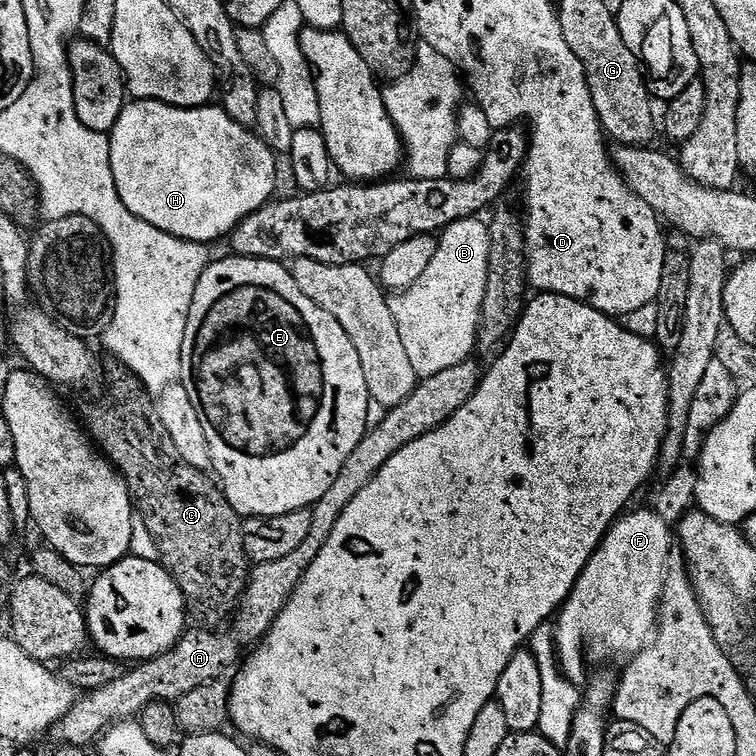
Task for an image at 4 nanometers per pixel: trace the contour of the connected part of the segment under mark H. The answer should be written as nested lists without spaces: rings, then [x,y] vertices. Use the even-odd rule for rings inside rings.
[[[132,100],[125,103],[118,122],[112,127],[108,136],[110,142],[110,170],[114,170],[114,186],[118,186],[118,198],[142,222],[150,222],[150,226],[158,226],[158,230],[166,230],[174,238],[189,240],[195,244],[215,245],[215,240],[231,237],[232,231],[240,225],[250,214],[264,207],[273,199],[272,191],[276,188],[276,160],[277,153],[273,152],[252,128],[243,128],[230,114],[226,114],[219,106],[205,106],[203,108],[175,108],[164,104],[161,100]]]

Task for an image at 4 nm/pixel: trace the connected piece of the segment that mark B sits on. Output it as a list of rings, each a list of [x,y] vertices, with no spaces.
[[[480,218],[459,220],[450,225],[449,228],[445,228],[443,232],[439,233],[436,253],[434,254],[434,259],[430,262],[430,266],[426,266],[426,274],[422,274],[422,278],[418,278],[418,282],[414,282],[414,286],[410,286],[405,292],[401,292],[391,297],[390,303],[392,306],[392,313],[394,314],[394,322],[398,322],[398,335],[402,337],[402,342],[406,346],[406,355],[410,358],[410,362],[414,366],[414,374],[418,378],[433,376],[434,374],[442,374],[442,370],[450,370],[450,366],[458,366],[463,360],[469,359],[469,357],[477,351],[476,336],[480,332],[482,300],[486,298],[486,274],[488,273],[489,266],[490,234],[488,233],[487,223]]]

